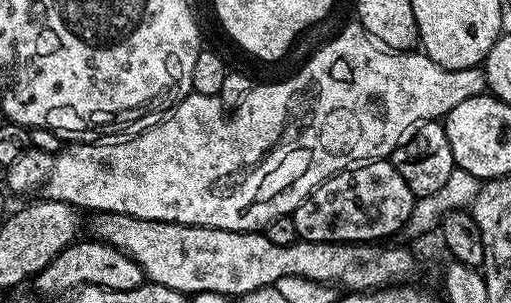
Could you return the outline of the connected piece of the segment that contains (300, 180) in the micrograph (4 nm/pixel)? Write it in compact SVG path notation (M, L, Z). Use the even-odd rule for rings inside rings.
M350 22L350 27L345 27L330 43L325 43L305 64L301 71L294 73L290 79L282 83L265 83L254 86L251 93L232 112L228 119L226 108L222 107L221 100L216 95L189 94L182 103L177 104L161 122L149 127L139 135L122 138L120 141L93 141L97 143L81 143L85 141L73 141L70 145L62 146L56 152L51 169L51 177L47 177L43 188L46 199L54 199L60 203L69 203L78 209L86 207L89 213L110 211L111 213L123 213L140 219L151 221L163 221L164 223L182 223L192 227L214 227L215 229L227 229L228 231L257 231L263 229L275 217L292 215L293 210L309 196L324 179L336 175L338 171L344 171L354 165L360 165L366 161L383 159L392 156L393 150L400 143L402 135L413 128L416 123L422 123L424 119L440 120L455 105L467 101L467 97L475 97L486 90L485 73L481 67L471 69L459 69L458 71L445 71L435 61L431 61L423 53L394 53L369 38L369 34L361 28L360 23Z

